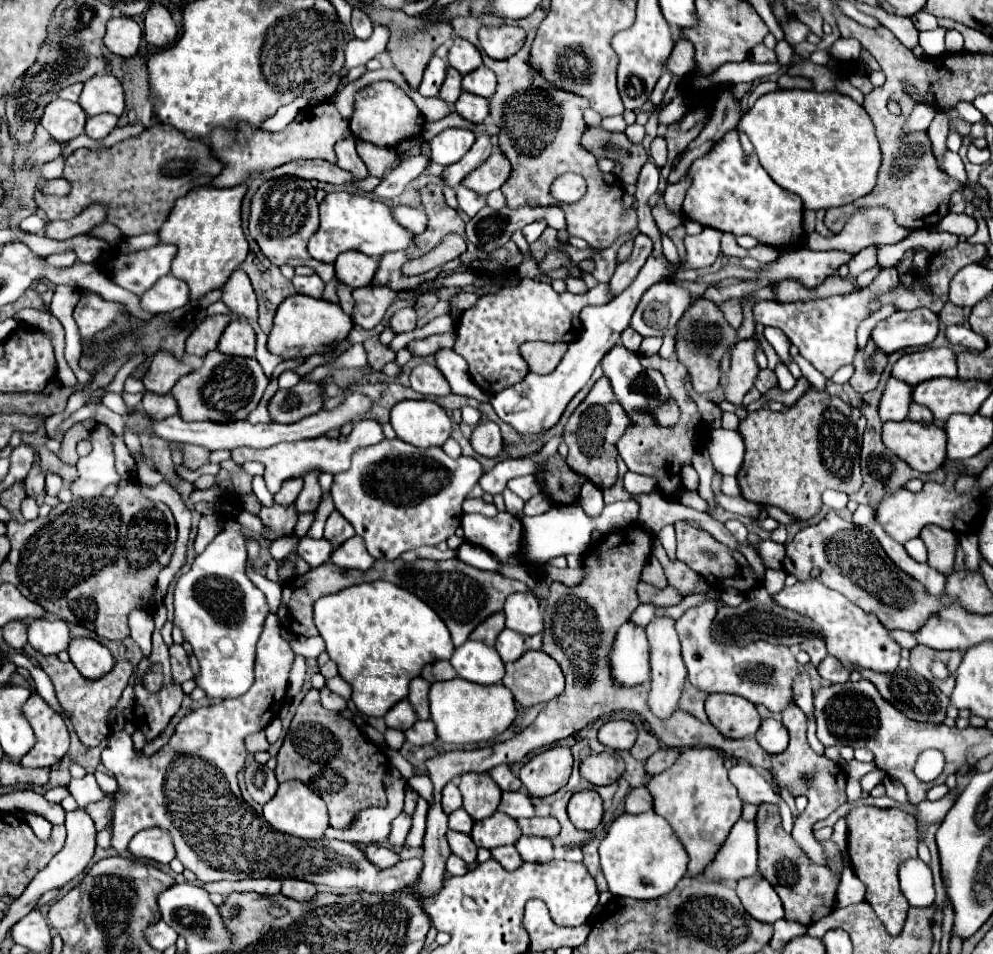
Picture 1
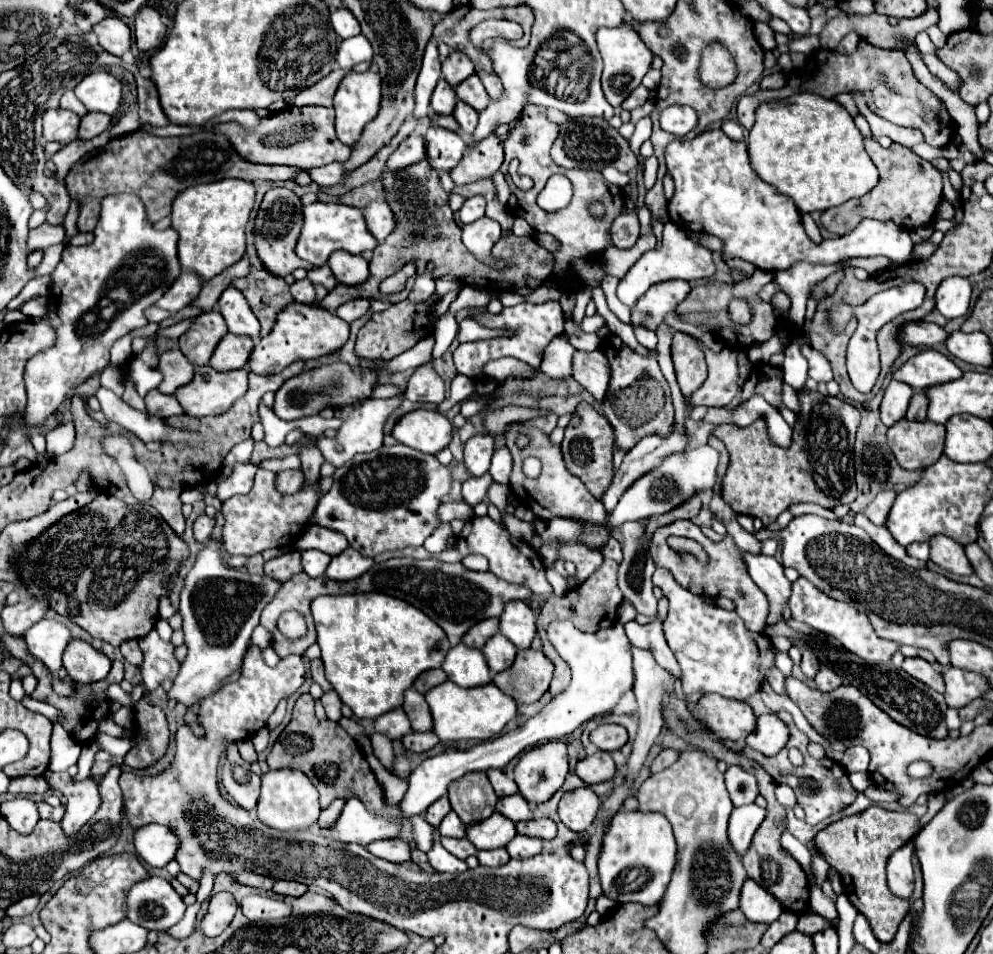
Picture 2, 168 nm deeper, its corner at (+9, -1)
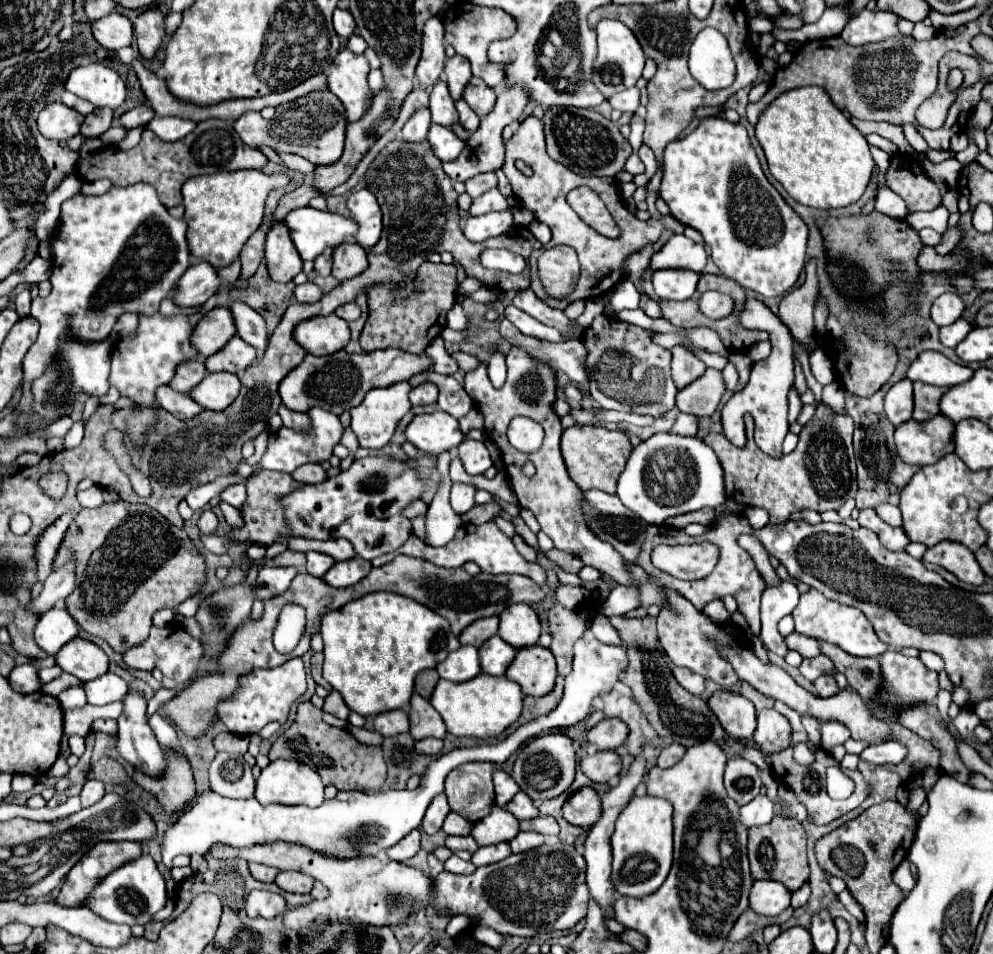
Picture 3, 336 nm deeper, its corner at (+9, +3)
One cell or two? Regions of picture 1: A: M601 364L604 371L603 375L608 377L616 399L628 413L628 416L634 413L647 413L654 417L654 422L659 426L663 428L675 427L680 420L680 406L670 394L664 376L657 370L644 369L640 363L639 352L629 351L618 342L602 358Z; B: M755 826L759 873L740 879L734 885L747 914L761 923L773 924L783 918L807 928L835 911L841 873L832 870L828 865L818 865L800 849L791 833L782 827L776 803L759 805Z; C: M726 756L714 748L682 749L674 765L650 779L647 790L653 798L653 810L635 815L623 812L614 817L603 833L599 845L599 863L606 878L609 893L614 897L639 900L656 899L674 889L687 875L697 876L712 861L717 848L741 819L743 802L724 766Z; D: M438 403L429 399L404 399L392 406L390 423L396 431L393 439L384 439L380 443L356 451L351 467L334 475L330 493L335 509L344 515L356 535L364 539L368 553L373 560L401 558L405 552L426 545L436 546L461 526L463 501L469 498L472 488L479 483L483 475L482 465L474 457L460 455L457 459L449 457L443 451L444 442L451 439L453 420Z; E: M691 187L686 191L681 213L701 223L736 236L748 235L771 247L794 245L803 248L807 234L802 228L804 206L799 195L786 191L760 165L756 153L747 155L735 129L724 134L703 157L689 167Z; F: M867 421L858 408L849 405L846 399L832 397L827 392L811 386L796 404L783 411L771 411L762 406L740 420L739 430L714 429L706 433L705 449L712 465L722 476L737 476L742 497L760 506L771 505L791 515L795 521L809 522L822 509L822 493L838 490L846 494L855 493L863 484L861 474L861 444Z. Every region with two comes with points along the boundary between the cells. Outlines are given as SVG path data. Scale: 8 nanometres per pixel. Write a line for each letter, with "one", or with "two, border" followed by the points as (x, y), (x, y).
A: one
B: two, border (759, 873), (769, 882), (779, 897), (784, 911), (783, 918)
C: two, border (653, 810), (671, 826), (672, 831), (683, 847), (688, 860), (686, 863), (688, 874)
D: two, border (397, 435), (399, 438), (416, 446), (439, 445), (441, 447)
E: one
F: two, border (739, 430), (738, 432), (743, 440), (744, 453), (741, 465), (736, 473), (737, 475)

